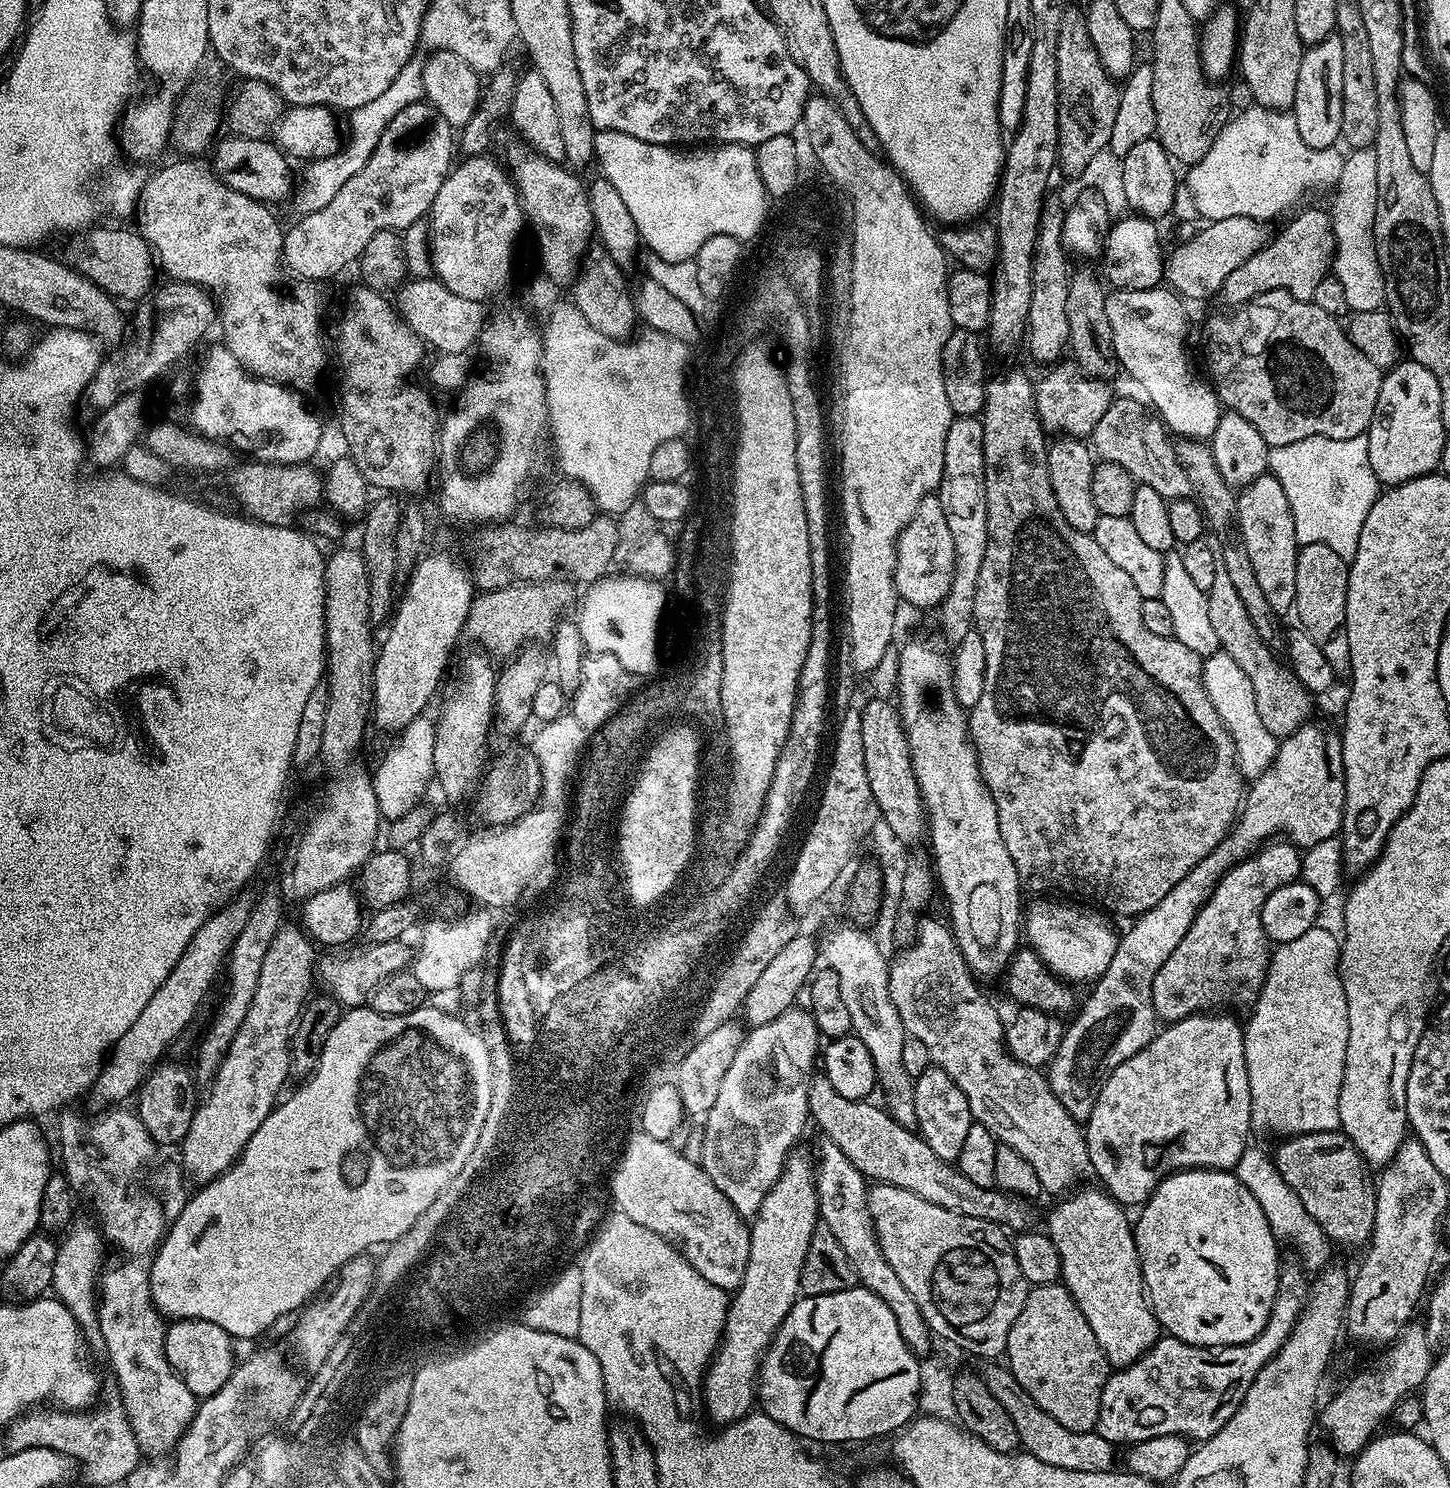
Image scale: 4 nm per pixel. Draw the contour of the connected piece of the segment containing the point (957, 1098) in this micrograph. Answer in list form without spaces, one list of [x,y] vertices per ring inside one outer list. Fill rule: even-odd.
[[[931,1066],[914,1080],[912,1085],[914,1094],[914,1114],[918,1125],[918,1135],[938,1154],[938,1158],[949,1162],[959,1161],[962,1154],[962,1145],[966,1142],[966,1133],[974,1123],[970,1102],[966,1102],[966,1094],[946,1074],[946,1070]]]

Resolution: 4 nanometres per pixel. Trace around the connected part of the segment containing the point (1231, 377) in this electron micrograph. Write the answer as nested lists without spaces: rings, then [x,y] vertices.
[[[1275,288],[1269,292],[1263,292],[1261,296],[1255,296],[1253,300],[1249,300],[1237,307],[1235,310],[1224,310],[1228,312],[1216,312],[1204,324],[1204,356],[1208,359],[1208,372],[1210,383],[1216,389],[1216,395],[1219,396],[1221,405],[1225,409],[1237,412],[1242,418],[1246,418],[1246,422],[1250,422],[1254,426],[1254,430],[1258,430],[1258,434],[1262,434],[1262,438],[1267,442],[1269,448],[1277,448],[1278,446],[1286,446],[1290,442],[1302,442],[1302,438],[1310,438],[1311,436],[1325,436],[1326,438],[1354,438],[1355,436],[1365,435],[1370,426],[1370,422],[1374,418],[1374,406],[1378,406],[1378,390],[1382,386],[1385,373],[1378,367],[1374,366],[1374,362],[1370,362],[1370,358],[1366,358],[1366,354],[1362,354],[1362,350],[1358,350],[1358,346],[1354,346],[1354,342],[1348,337],[1345,325],[1341,323],[1337,317],[1326,314],[1326,310],[1322,310],[1318,305],[1312,303],[1311,300],[1299,300],[1285,292],[1283,288]]]

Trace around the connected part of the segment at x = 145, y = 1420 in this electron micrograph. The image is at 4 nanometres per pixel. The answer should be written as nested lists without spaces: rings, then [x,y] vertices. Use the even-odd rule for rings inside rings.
[[[116,1106],[111,1110],[101,1111],[93,1120],[87,1120],[76,1112],[68,1112],[72,1110],[61,1111],[60,1156],[64,1159],[62,1171],[70,1186],[100,1211],[98,1224],[103,1235],[109,1241],[112,1239],[124,1251],[124,1257],[117,1264],[109,1263],[106,1271],[99,1277],[99,1337],[104,1340],[104,1348],[108,1351],[108,1362],[116,1375],[116,1384],[120,1387],[118,1396],[124,1405],[141,1453],[148,1458],[164,1458],[184,1437],[184,1432],[196,1413],[198,1397],[186,1390],[186,1382],[178,1378],[166,1358],[166,1320],[157,1310],[150,1290],[152,1258],[160,1246],[160,1241],[164,1239],[166,1220],[164,1224],[164,1208],[160,1205],[159,1198],[143,1192],[136,1183],[140,1180],[140,1167],[155,1158],[158,1145],[150,1138],[139,1115],[135,1111],[127,1112],[126,1109],[124,1106]]]

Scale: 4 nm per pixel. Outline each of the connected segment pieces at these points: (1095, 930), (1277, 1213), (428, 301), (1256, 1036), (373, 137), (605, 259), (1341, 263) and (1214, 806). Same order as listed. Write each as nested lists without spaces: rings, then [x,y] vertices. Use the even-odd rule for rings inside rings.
[[[1052,898],[1033,899],[1036,901],[1029,908],[1027,905],[1022,920],[1022,928],[1032,951],[1037,952],[1040,961],[1065,982],[1099,980],[1102,974],[1106,974],[1110,958],[1114,958],[1117,933],[1112,933],[1111,926],[1099,916],[1101,913],[1091,907],[1079,908],[1076,904],[1059,904],[1056,900],[1048,899]]]
[[[1250,1146],[1244,1150],[1242,1158],[1236,1163],[1234,1174],[1257,1199],[1276,1238],[1279,1241],[1286,1240],[1294,1244],[1300,1250],[1305,1265],[1310,1264],[1316,1267],[1316,1270],[1325,1269],[1329,1265],[1328,1258],[1332,1250],[1330,1242],[1321,1227],[1314,1222],[1314,1218],[1307,1213],[1306,1206],[1299,1201],[1294,1190],[1291,1190],[1278,1174],[1275,1161],[1255,1146]]]
[[[413,280],[400,285],[394,296],[400,317],[427,345],[436,347],[437,353],[458,354],[468,352],[479,341],[485,327],[485,305],[479,300],[461,298],[454,290],[446,290],[441,280]],[[397,295],[397,296],[396,296]]]
[[[1317,926],[1306,930],[1306,934],[1302,934],[1299,938],[1293,938],[1290,942],[1285,944],[1275,945],[1271,949],[1268,958],[1268,973],[1264,979],[1264,985],[1262,990],[1258,994],[1256,1003],[1251,1005],[1250,1013],[1252,1012],[1252,1017],[1249,1018],[1248,1024],[1246,1020],[1246,1027],[1244,1028],[1244,1053],[1246,1054],[1246,1074],[1250,1078],[1250,1110],[1252,1111],[1252,1126],[1253,1129],[1258,1133],[1260,1132],[1277,1132],[1277,1137],[1287,1138],[1290,1136],[1305,1136],[1311,1132],[1335,1132],[1339,1129],[1340,1119],[1338,1118],[1338,1098],[1342,1094],[1342,1082],[1344,1081],[1344,1071],[1346,1070],[1346,1042],[1350,1038],[1350,1022],[1348,1021],[1348,1003],[1346,1002],[1346,990],[1342,986],[1342,978],[1340,977],[1340,945],[1341,941],[1328,928],[1323,928],[1323,926]]]
[[[413,58],[408,60],[406,66],[402,66],[398,78],[394,78],[394,82],[390,82],[390,86],[386,86],[386,91],[383,94],[378,94],[378,98],[374,98],[374,102],[366,102],[366,106],[351,109],[349,116],[352,117],[348,120],[346,139],[341,143],[339,150],[321,160],[311,161],[305,167],[308,169],[305,170],[304,177],[301,180],[299,177],[298,187],[291,197],[290,204],[297,208],[297,213],[301,217],[310,215],[311,212],[322,210],[323,207],[329,205],[337,197],[338,190],[350,178],[353,178],[354,174],[358,173],[358,170],[362,170],[362,166],[366,166],[370,161],[383,131],[386,130],[390,122],[411,104],[419,104],[424,100],[423,69],[423,59]]]
[[[596,242],[584,253],[580,271],[576,273],[576,279],[570,288],[571,303],[582,314],[582,318],[586,318],[586,322],[594,326],[594,330],[615,340],[628,340],[637,331],[635,328],[638,325],[636,302],[624,276],[627,276],[625,269],[619,268],[614,258],[606,254],[604,245]]]
[[[1354,148],[1344,156],[1342,174],[1334,186],[1336,197],[1332,200],[1330,215],[1332,229],[1336,239],[1336,256],[1332,259],[1331,275],[1342,282],[1342,290],[1346,293],[1346,302],[1353,313],[1375,312],[1385,307],[1384,275],[1376,253],[1374,238],[1374,214],[1378,210],[1378,158],[1374,158],[1374,150],[1370,148]]]
[[[1004,372],[1001,376],[994,378],[992,376],[987,381],[982,421],[984,424],[982,446],[984,447],[985,456],[988,541],[986,542],[985,557],[982,559],[981,573],[978,574],[977,590],[974,594],[973,621],[974,630],[982,638],[982,646],[986,649],[986,682],[982,690],[982,698],[978,698],[978,702],[968,712],[968,731],[972,737],[972,745],[976,748],[976,757],[980,759],[980,773],[984,779],[984,784],[994,798],[994,806],[998,810],[998,830],[1002,830],[1002,842],[1006,842],[1006,850],[1010,850],[1010,858],[1014,858],[1014,870],[1018,870],[1020,883],[1027,891],[1029,888],[1030,891],[1036,892],[1032,894],[1048,894],[1051,893],[1048,892],[1051,888],[1061,888],[1064,892],[1073,892],[1076,896],[1085,896],[1086,899],[1093,900],[1093,902],[1088,901],[1093,905],[1101,904],[1101,906],[1096,905],[1101,909],[1109,908],[1110,911],[1117,912],[1120,916],[1135,918],[1141,916],[1144,912],[1148,912],[1154,906],[1158,906],[1158,902],[1162,902],[1162,898],[1166,898],[1166,894],[1170,894],[1170,890],[1174,890],[1174,886],[1178,886],[1178,882],[1182,882],[1182,878],[1186,878],[1186,874],[1190,874],[1190,870],[1194,870],[1194,866],[1198,866],[1198,862],[1202,862],[1202,858],[1206,858],[1216,849],[1218,842],[1224,840],[1232,825],[1236,823],[1238,813],[1242,807],[1242,793],[1246,788],[1245,777],[1241,776],[1240,765],[1236,763],[1236,747],[1232,741],[1232,735],[1228,733],[1228,727],[1222,722],[1222,718],[1218,718],[1218,714],[1214,710],[1214,702],[1210,702],[1210,698],[1204,689],[1202,657],[1194,654],[1194,650],[1182,646],[1182,642],[1178,642],[1171,636],[1150,634],[1150,630],[1146,630],[1146,626],[1142,622],[1142,602],[1144,599],[1138,594],[1134,582],[1102,551],[1102,546],[1098,546],[1098,542],[1093,536],[1082,530],[1074,530],[1074,526],[1070,526],[1070,522],[1066,522],[1066,518],[1062,518],[1062,510],[1058,510],[1058,498],[1054,498],[1054,490],[1050,486],[1048,444],[1046,439],[1044,440],[1046,428],[1045,425],[1040,423],[1040,415],[1036,409],[1036,384],[1034,380],[1031,380],[1024,372]]]

